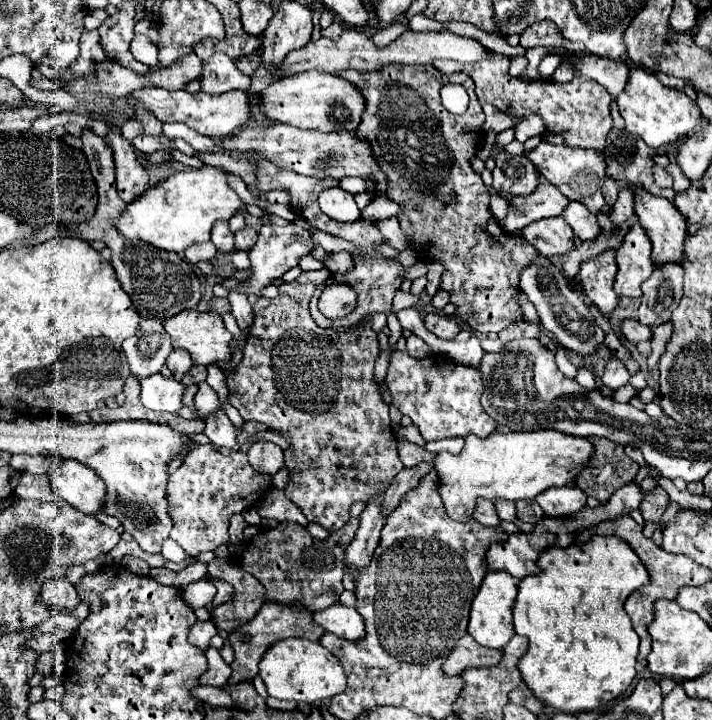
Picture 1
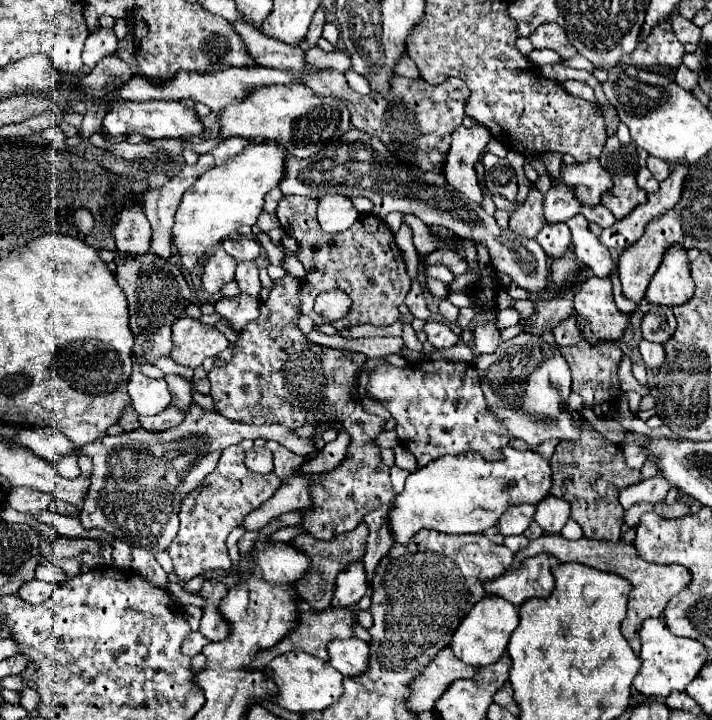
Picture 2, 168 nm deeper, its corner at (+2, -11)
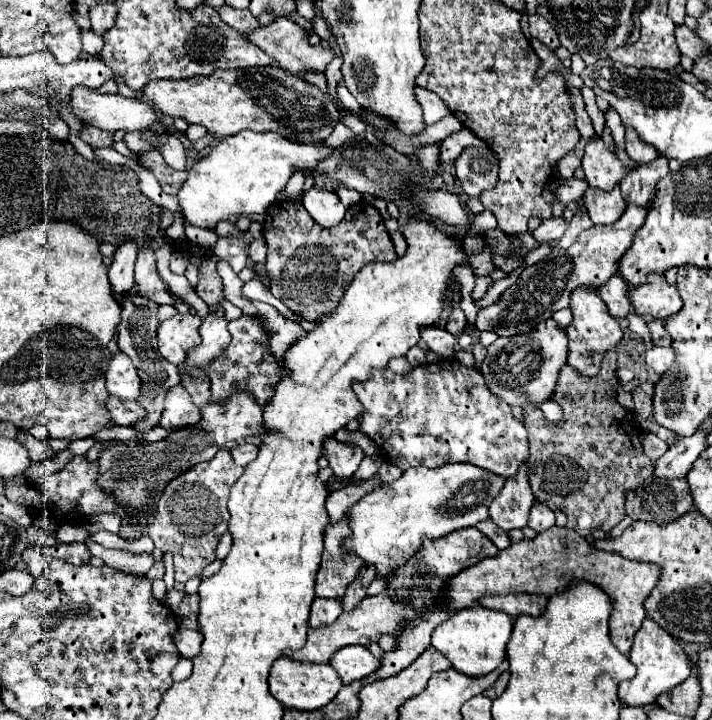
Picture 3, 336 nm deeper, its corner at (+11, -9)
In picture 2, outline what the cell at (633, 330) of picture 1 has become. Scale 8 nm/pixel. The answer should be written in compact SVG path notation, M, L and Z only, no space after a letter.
M641 340L639 342L639 352L641 352L647 368L659 368L663 364L663 360L665 360L665 352L663 352L661 344Z

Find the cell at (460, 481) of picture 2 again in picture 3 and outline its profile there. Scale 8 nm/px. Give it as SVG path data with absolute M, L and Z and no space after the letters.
M446 464L440 468L408 468L400 480L364 494L348 510L352 534L344 552L352 552L376 566L380 576L398 570L422 548L424 538L442 538L454 530L476 526L488 518L488 506L504 486L504 478L472 464Z

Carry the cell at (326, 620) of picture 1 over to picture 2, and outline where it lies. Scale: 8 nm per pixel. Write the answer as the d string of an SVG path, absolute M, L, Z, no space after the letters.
M351 636L349 640L329 642L329 664L343 676L357 676L365 672L369 658L369 644Z

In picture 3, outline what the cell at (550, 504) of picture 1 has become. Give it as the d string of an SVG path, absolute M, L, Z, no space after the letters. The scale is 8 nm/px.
M536 502L536 504L532 506L532 510L530 510L528 526L530 526L532 530L536 530L536 532L544 532L544 530L552 528L552 524L554 524L554 512L552 512L548 506Z

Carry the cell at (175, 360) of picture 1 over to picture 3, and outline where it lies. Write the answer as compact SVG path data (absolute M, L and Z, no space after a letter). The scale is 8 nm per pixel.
M178 384L172 390L168 390L160 426L166 430L180 430L180 428L192 426L196 422L200 422L200 408L194 406L194 402L190 400L190 394L184 390L184 386Z

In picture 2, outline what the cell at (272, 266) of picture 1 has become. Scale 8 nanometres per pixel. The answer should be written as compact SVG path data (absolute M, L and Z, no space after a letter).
M239 292L239 296L235 298L219 298L215 302L215 312L231 320L235 332L241 332L247 322L257 318L259 304L261 304L259 296L243 296L243 292Z

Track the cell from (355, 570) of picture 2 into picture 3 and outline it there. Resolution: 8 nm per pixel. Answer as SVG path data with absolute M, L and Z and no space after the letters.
M314 598L312 610L310 610L310 626L312 626L312 628L328 626L328 624L332 624L340 614L342 614L342 604L340 604L340 600Z

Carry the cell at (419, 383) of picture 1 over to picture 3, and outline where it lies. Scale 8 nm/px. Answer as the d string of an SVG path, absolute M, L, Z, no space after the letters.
M456 360L416 366L404 376L392 370L374 370L368 382L354 384L354 392L366 408L358 430L402 472L412 466L438 468L464 462L502 478L514 478L520 464L528 460L522 422L512 416L508 404L486 388L476 368L462 366Z

